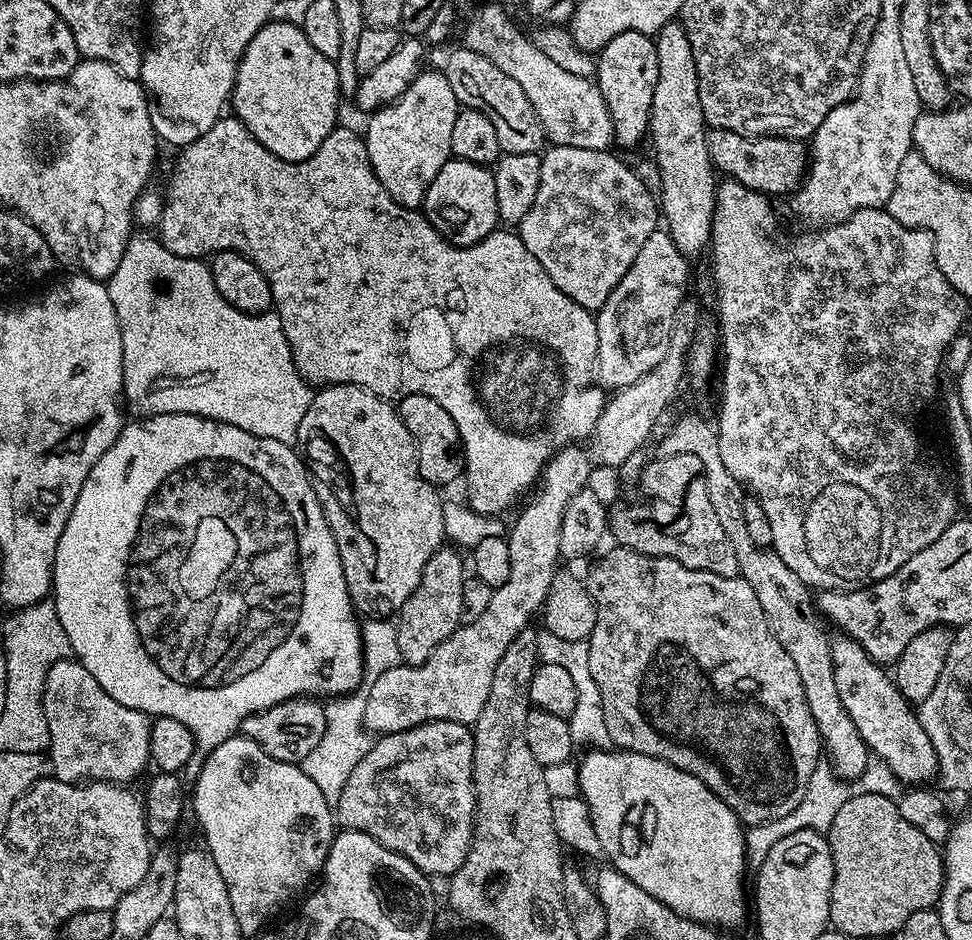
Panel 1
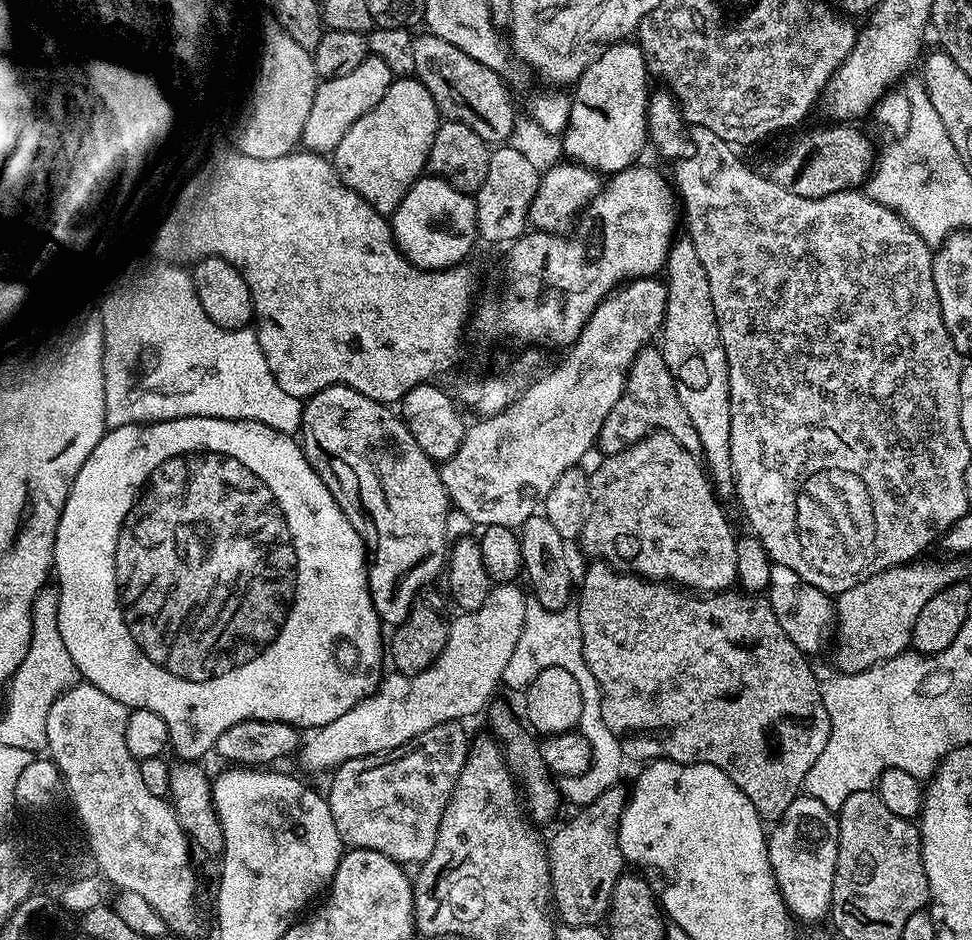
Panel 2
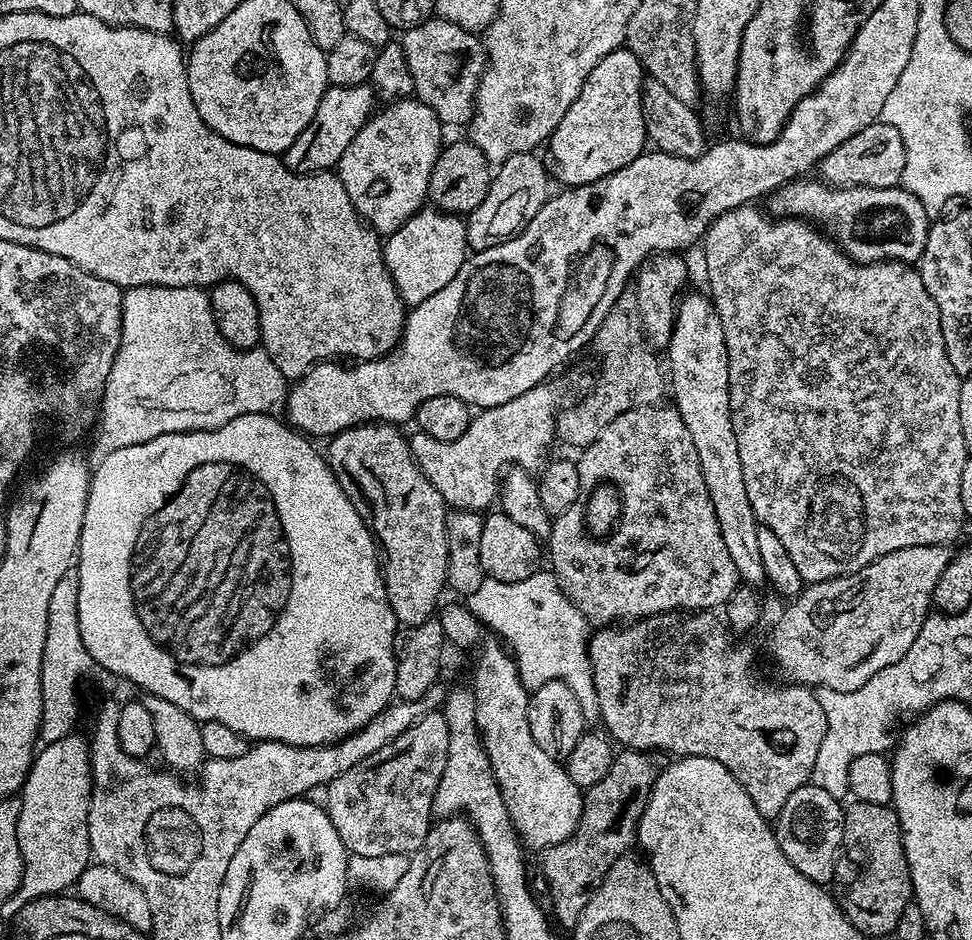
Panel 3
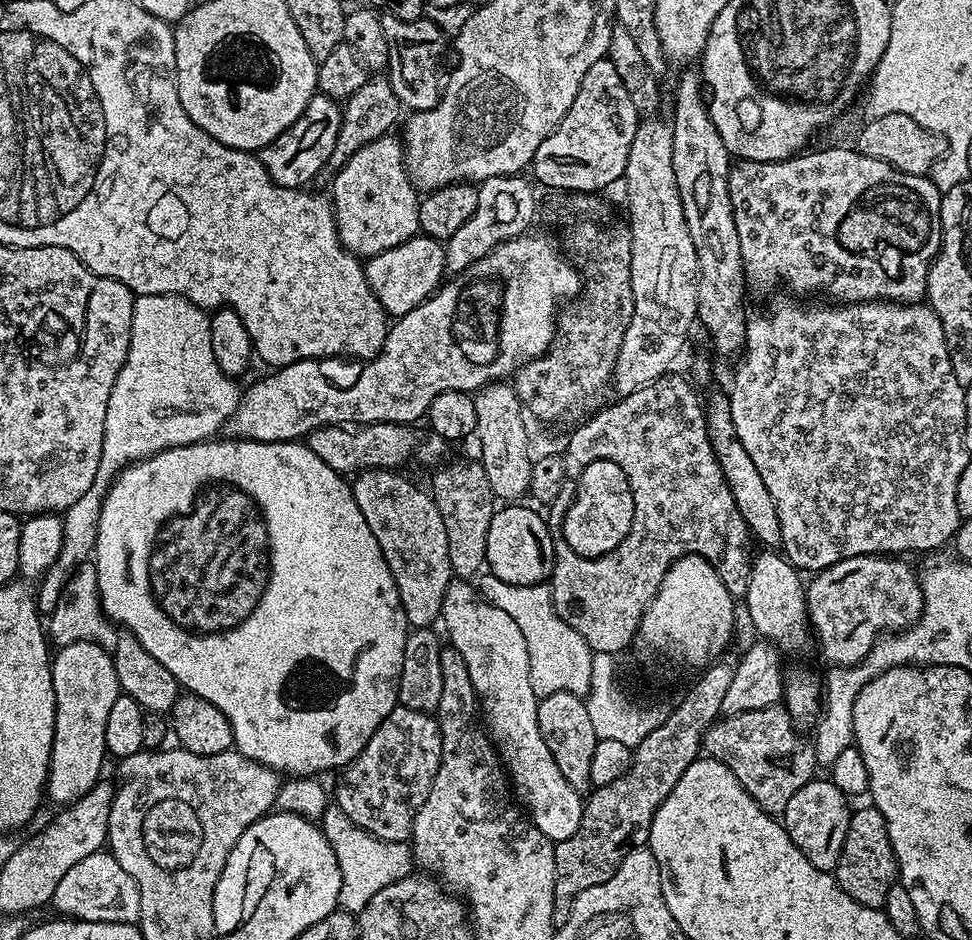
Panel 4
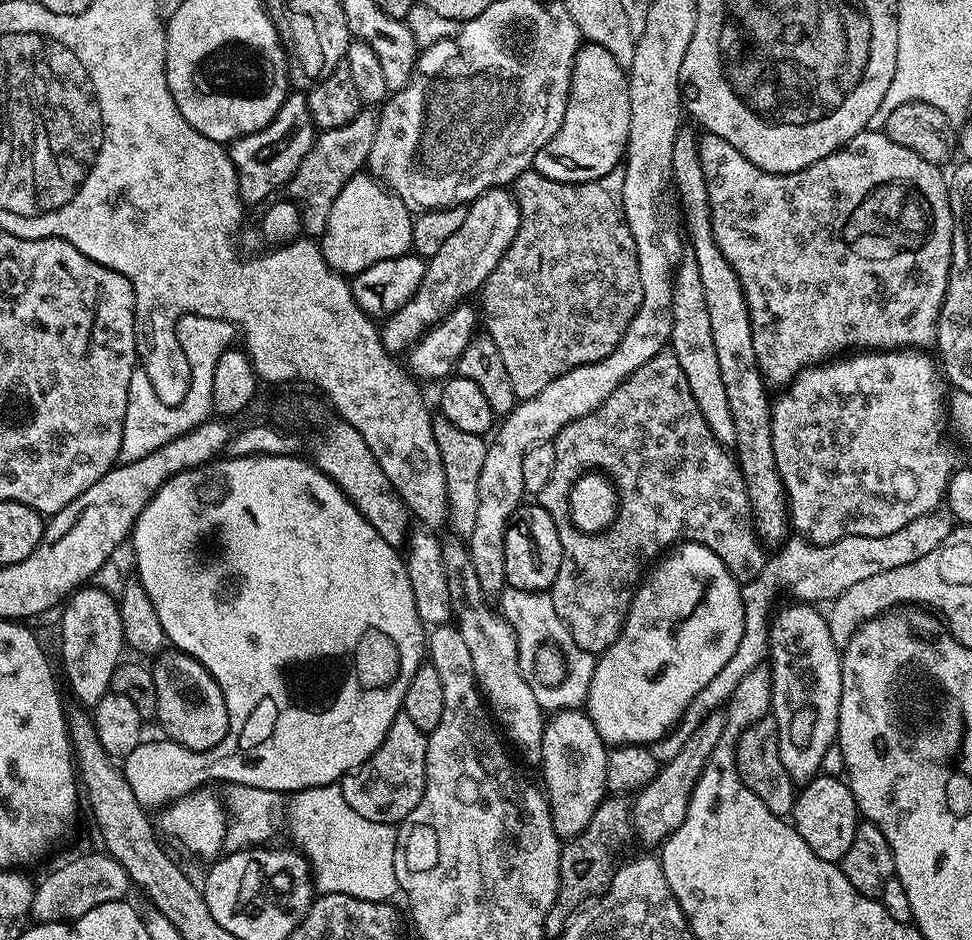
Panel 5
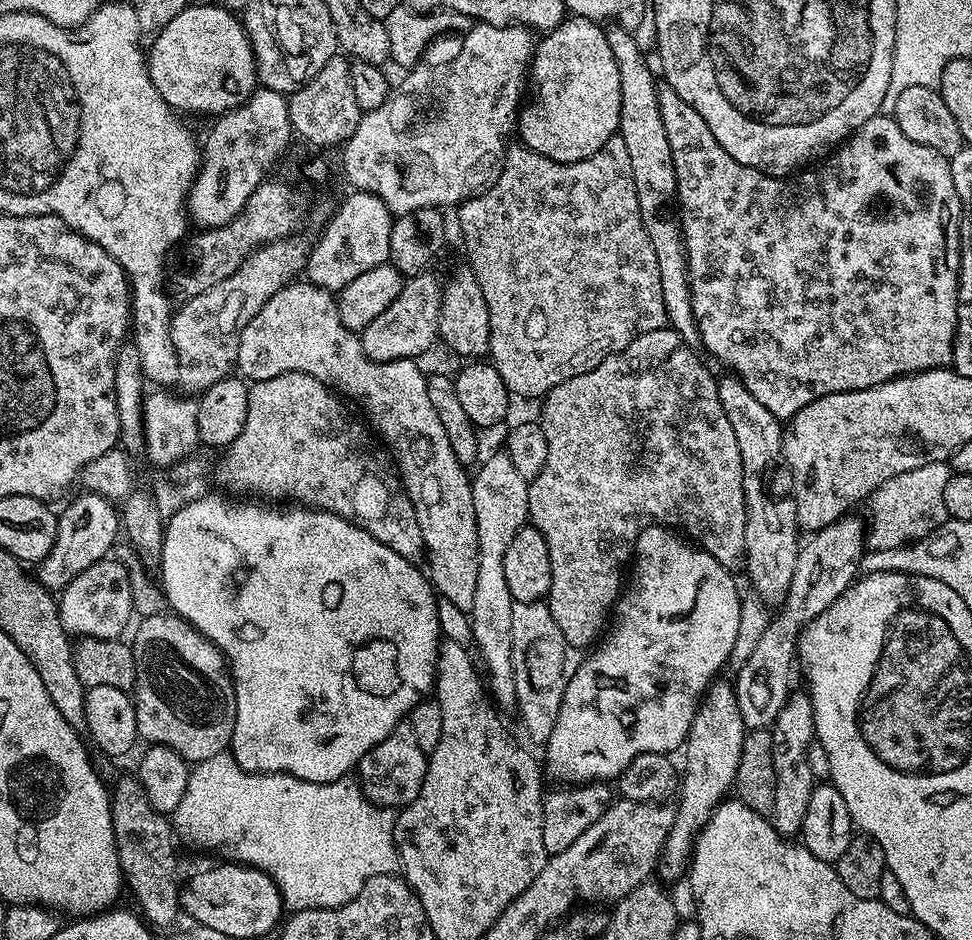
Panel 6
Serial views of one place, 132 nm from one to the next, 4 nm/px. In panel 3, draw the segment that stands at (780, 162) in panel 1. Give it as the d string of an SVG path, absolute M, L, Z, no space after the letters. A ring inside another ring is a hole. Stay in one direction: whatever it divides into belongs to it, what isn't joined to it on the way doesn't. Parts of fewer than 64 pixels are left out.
M877 122L854 134L854 138L846 138L838 150L830 150L830 154L820 160L818 176L824 183L838 188L867 184L875 188L895 188L900 184L905 166L906 146L902 146L902 134L898 134L892 124Z

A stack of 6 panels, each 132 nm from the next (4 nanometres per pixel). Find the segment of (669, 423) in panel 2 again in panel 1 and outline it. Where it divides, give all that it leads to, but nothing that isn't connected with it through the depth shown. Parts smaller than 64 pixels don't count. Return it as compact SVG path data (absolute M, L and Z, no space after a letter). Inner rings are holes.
M684 416L665 434L659 451L665 456L694 454L702 461L710 503L726 538L730 538L730 546L738 558L740 576L750 582L754 589L754 595L762 606L762 614L766 614L768 629L774 638L778 638L778 642L782 642L782 650L790 654L794 666L798 666L798 678L802 678L806 702L820 731L820 743L826 753L827 763L839 779L855 782L869 771L870 753L866 742L862 742L862 734L858 734L854 722L850 722L850 714L846 714L842 698L838 698L834 684L832 640L816 622L818 616L814 611L814 596L808 585L802 582L802 578L798 578L798 574L794 574L794 570L790 570L790 566L786 566L786 562L782 562L782 558L778 558L772 548L760 548L754 538L750 538L750 526L746 526L746 489L738 482L738 478L734 478L734 474L730 474L730 470L726 470L722 462L722 450L718 450L716 434L713 421L711 424L700 416Z

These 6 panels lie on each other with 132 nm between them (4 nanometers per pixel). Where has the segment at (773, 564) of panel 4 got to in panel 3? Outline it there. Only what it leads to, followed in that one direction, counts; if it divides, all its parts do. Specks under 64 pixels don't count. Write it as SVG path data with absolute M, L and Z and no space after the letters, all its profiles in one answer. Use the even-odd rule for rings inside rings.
M703 291L690 292L681 295L676 305L674 330L666 349L670 392L676 395L674 406L682 414L682 422L686 422L690 438L694 438L698 466L702 466L702 478L706 482L706 490L710 490L710 502L714 502L714 515L718 517L718 530L722 530L722 542L726 542L726 550L736 564L741 581L760 586L766 580L762 554L758 551L758 529L762 525L750 506L750 494L746 494L738 438L734 438L726 334L722 334L722 322L711 299Z

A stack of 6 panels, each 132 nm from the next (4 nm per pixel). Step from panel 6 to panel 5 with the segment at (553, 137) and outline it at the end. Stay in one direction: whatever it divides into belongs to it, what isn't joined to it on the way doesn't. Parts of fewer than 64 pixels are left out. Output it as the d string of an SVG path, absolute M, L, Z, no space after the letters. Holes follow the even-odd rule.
M581 43L576 51L576 60L572 63L572 85L568 91L566 114L562 118L562 126L558 126L558 134L538 150L532 160L532 168L551 180L567 184L581 184L602 178L602 174L610 174L610 170L621 167L624 152L628 148L630 134L630 94L628 93L628 74L614 57L602 50L597 44Z

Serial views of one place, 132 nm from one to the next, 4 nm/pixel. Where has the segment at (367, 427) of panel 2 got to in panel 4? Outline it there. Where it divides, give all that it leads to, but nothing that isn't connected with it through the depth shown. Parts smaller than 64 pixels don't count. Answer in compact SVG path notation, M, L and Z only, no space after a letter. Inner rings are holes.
M387 468L367 469L351 481L352 493L358 510L362 510L362 518L366 518L366 526L370 526L374 538L378 538L378 546L382 546L409 625L432 626L440 620L446 590L454 578L446 526L442 526L442 514L438 514L431 495L400 475L404 474Z

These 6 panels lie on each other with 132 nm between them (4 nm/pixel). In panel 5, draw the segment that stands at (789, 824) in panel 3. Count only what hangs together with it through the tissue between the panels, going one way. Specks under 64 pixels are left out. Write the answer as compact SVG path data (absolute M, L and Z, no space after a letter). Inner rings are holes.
M823 774L817 775L816 779L803 785L797 791L796 803L792 805L790 813L790 823L806 842L806 846L810 846L810 850L814 850L814 854L818 854L818 858L833 862L840 861L846 854L846 850L850 850L850 842L854 842L854 834L858 823L858 813L856 811L856 803L852 797L852 791L843 779Z

